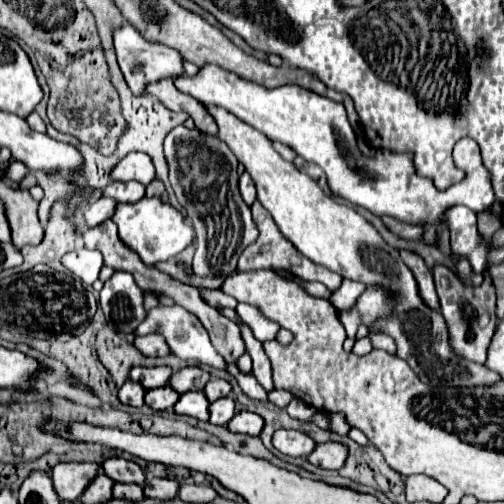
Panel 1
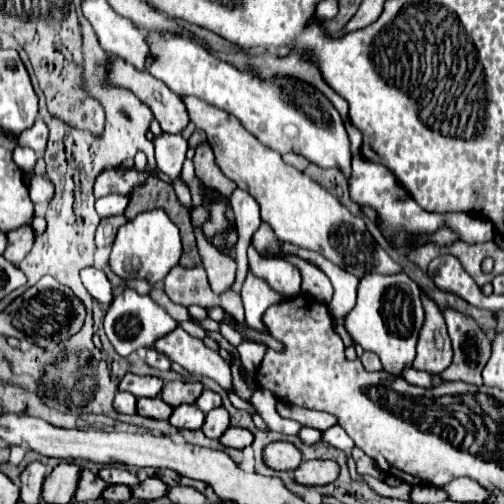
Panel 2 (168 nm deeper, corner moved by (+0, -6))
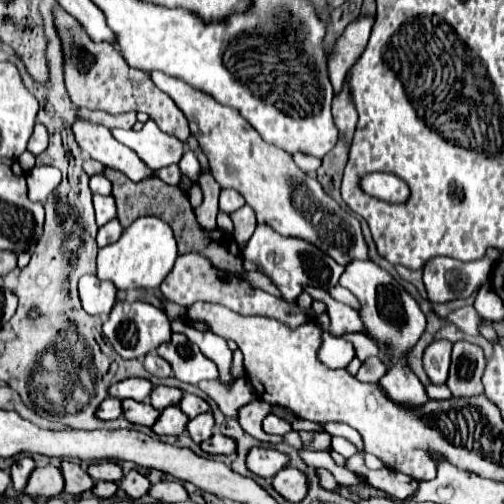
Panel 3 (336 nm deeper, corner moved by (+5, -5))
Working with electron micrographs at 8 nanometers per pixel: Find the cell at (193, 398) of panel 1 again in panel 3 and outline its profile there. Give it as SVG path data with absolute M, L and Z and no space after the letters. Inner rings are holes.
M167 407L161 411L157 423L151 427L157 435L179 435L187 427L189 417L181 413L179 407Z

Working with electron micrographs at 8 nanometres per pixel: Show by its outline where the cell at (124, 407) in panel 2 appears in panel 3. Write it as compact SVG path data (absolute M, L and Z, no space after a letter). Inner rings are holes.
M107 397L97 409L99 419L117 419L121 417L121 413L123 413L123 407L121 407L121 399L117 397Z

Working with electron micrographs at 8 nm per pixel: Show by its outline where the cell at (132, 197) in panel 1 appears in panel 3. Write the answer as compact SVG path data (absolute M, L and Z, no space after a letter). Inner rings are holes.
M93 195L93 205L95 205L95 215L97 215L97 225L105 225L107 221L117 217L115 211L115 199L103 197L103 195Z

